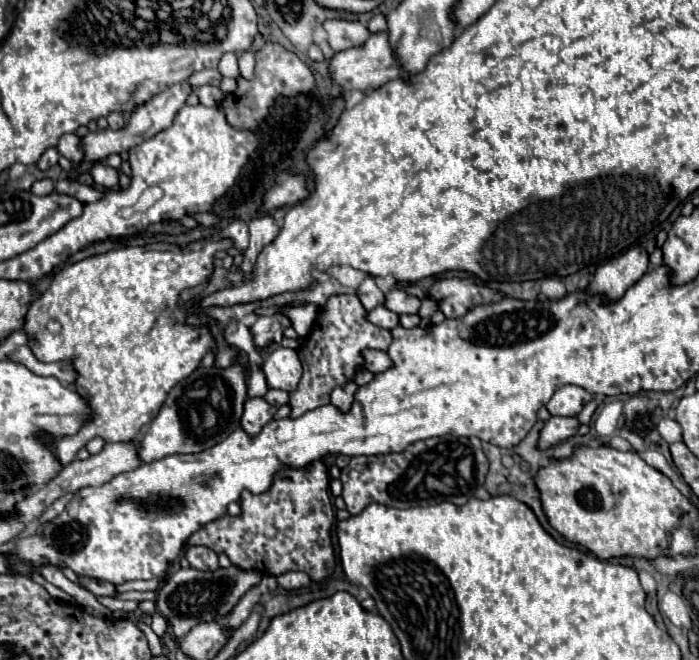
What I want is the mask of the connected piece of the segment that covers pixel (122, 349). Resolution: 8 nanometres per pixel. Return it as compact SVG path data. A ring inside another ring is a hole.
M192 241L188 245L144 245L144 247L122 247L108 251L104 255L88 257L74 265L64 267L54 275L52 285L30 305L26 315L24 331L30 337L30 349L40 361L52 363L72 357L76 371L80 373L76 381L76 391L86 397L94 409L92 421L70 437L50 439L58 459L66 465L76 459L80 447L84 447L92 437L102 437L108 443L132 441L138 437L156 415L156 411L166 401L168 391L182 379L186 379L202 361L202 357L214 347L214 337L206 325L192 327L182 325L172 319L178 305L180 293L188 287L206 283L214 271L214 253L230 249L232 241Z

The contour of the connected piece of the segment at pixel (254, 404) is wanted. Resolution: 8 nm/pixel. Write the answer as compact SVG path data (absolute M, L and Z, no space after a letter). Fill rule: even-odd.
M260 397L248 399L244 405L244 415L242 415L240 425L248 435L256 435L268 421L272 421L274 413L276 413L276 407L268 405L264 399Z

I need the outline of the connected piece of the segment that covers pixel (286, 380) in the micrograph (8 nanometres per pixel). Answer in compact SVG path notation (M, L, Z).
M278 347L264 359L264 373L266 373L268 387L282 389L288 393L294 391L302 377L302 365L298 359L298 351Z

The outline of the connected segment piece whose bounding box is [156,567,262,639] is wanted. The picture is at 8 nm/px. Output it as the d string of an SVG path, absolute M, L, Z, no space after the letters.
M240 567L216 569L216 571L196 571L196 569L178 569L166 577L166 583L160 587L156 597L158 611L172 625L172 633L176 639L184 637L194 625L202 621L214 621L218 615L230 613L232 607L240 601L240 597L260 583L262 575L258 571L244 571Z

